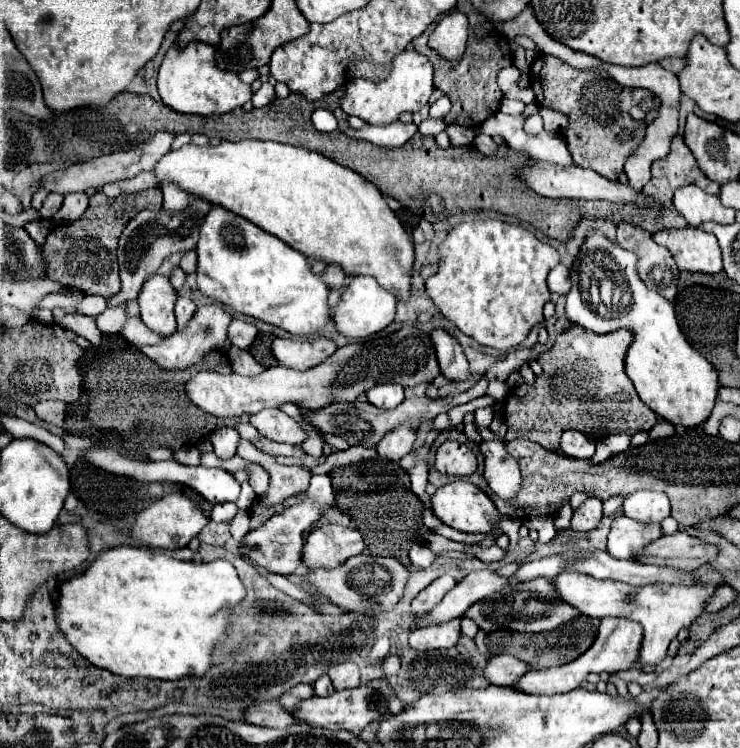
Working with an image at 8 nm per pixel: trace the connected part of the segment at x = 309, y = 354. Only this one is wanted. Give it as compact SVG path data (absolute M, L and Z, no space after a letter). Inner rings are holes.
M273 339L271 353L277 359L279 365L289 369L301 369L307 371L323 359L331 357L335 353L337 345L331 339L315 339L315 341L293 341L293 339Z

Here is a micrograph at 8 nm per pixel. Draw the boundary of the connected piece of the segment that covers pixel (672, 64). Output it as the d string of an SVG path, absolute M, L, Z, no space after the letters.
M675 57L675 59L661 59L659 63L661 63L667 71L671 71L673 75L679 75L679 73L685 69L685 65L687 65L685 59L677 59L677 57Z

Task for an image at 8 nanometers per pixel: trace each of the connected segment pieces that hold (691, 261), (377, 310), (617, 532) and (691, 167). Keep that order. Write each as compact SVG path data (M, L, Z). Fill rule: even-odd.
M693 227L663 229L657 231L653 239L671 251L677 267L683 271L719 273L723 269L721 249L711 233Z
M357 275L343 289L341 301L333 313L333 321L335 321L337 331L343 333L345 337L363 339L363 337L369 337L373 333L385 329L395 319L395 311L397 311L397 297L391 291L381 287L377 283L377 279L373 279L369 275Z
M619 515L613 519L611 533L607 537L607 553L613 559L637 559L639 551L643 551L651 541L659 539L661 535L663 533L659 523L643 525Z
M675 137L671 141L671 151L665 159L653 161L651 165L651 181L643 187L643 193L657 201L663 207L671 207L671 199L675 189L685 185L697 185L711 195L719 195L721 185L707 179L703 171L699 171L693 153L685 147L683 137Z

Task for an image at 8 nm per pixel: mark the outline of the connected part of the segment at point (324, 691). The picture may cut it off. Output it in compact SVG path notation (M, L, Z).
M323 675L319 681L315 681L315 695L317 697L327 697L331 695L335 689L333 689L333 683L329 679L329 675Z

